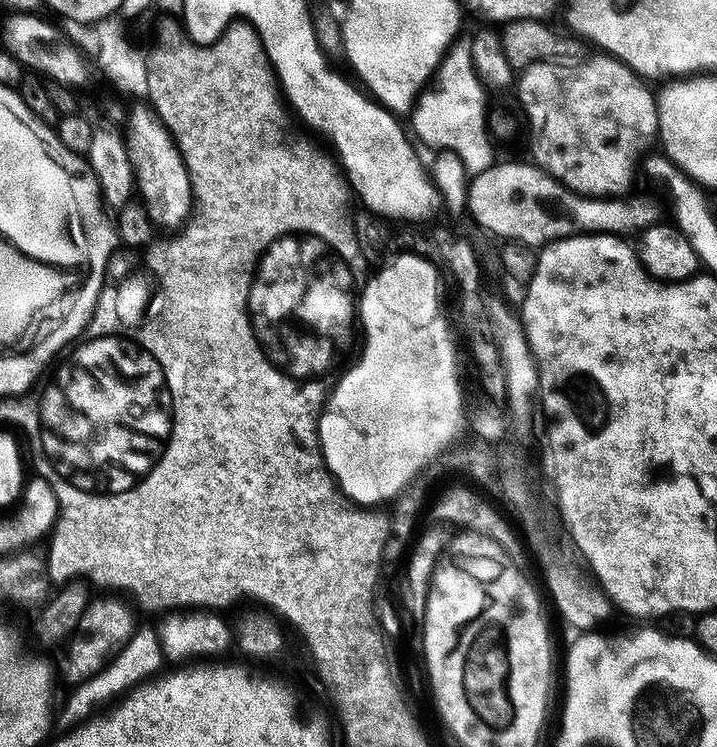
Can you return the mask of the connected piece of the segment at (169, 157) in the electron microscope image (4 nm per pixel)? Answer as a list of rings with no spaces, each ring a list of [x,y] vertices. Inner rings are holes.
[[[144,108],[133,112],[128,120],[128,132],[126,131],[130,162],[132,169],[136,171],[136,192],[157,229],[180,230],[189,223],[194,212],[194,197],[188,171],[171,132],[161,124],[155,112]]]

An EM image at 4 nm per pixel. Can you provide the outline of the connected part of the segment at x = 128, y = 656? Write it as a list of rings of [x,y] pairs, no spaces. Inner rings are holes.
[[[144,626],[137,627],[136,631],[132,633],[132,637],[108,661],[108,665],[102,670],[98,670],[98,674],[94,674],[86,682],[75,685],[69,691],[72,693],[65,698],[64,705],[61,708],[59,705],[58,708],[61,729],[71,730],[77,725],[83,724],[84,721],[91,720],[94,714],[107,709],[117,698],[131,692],[139,684],[153,679],[163,669],[160,667],[165,667],[165,664],[164,651],[160,645],[159,635],[153,629],[151,632],[150,629],[144,628]]]

